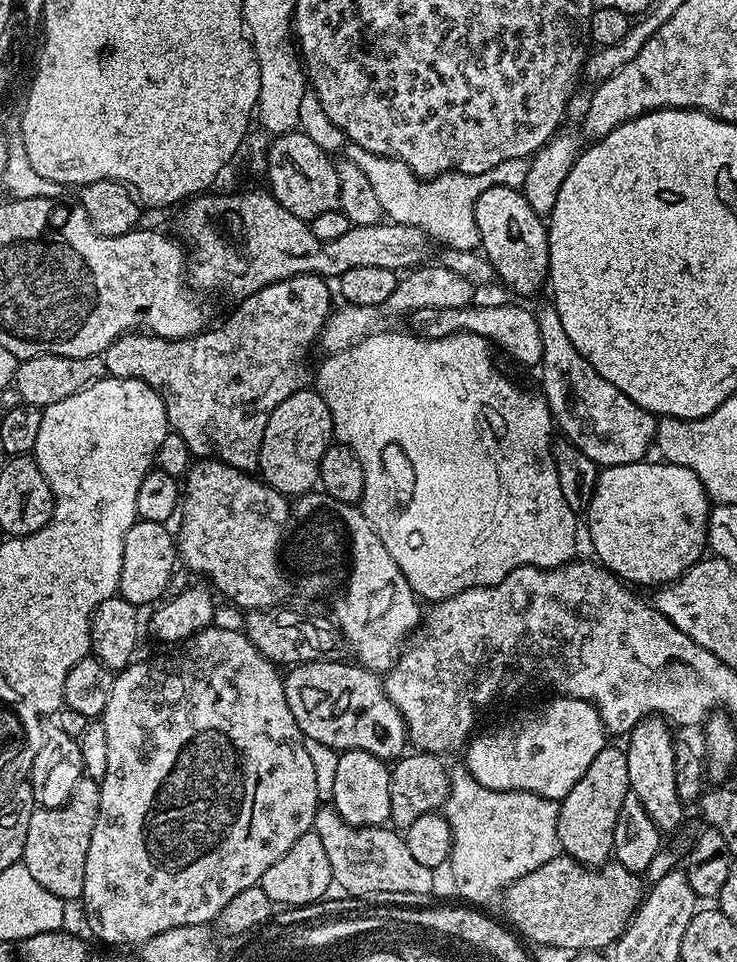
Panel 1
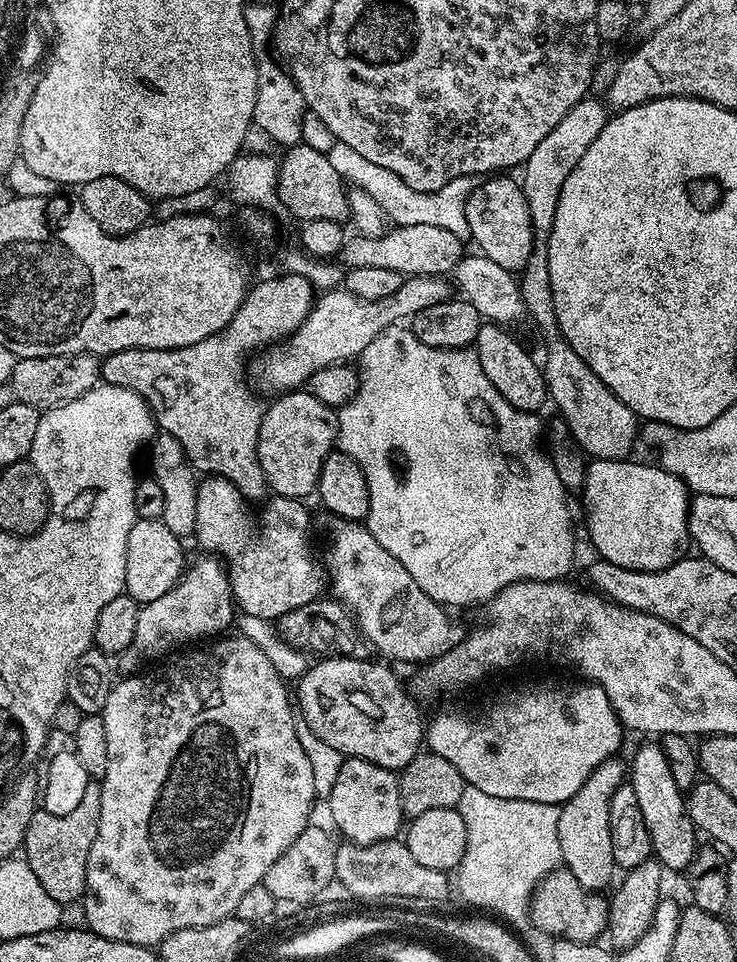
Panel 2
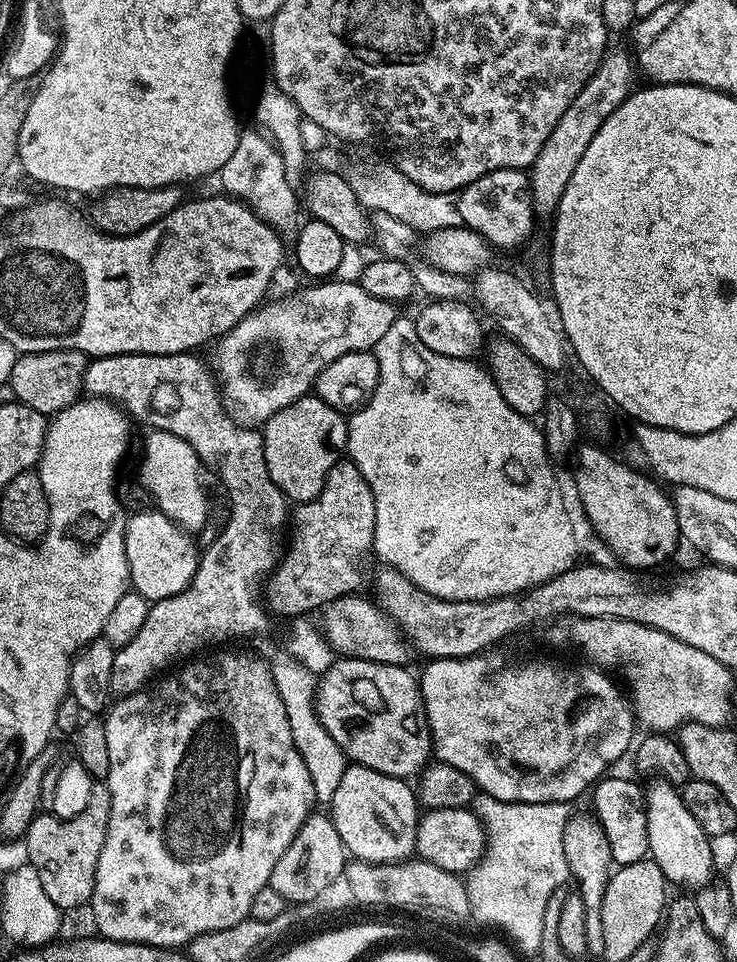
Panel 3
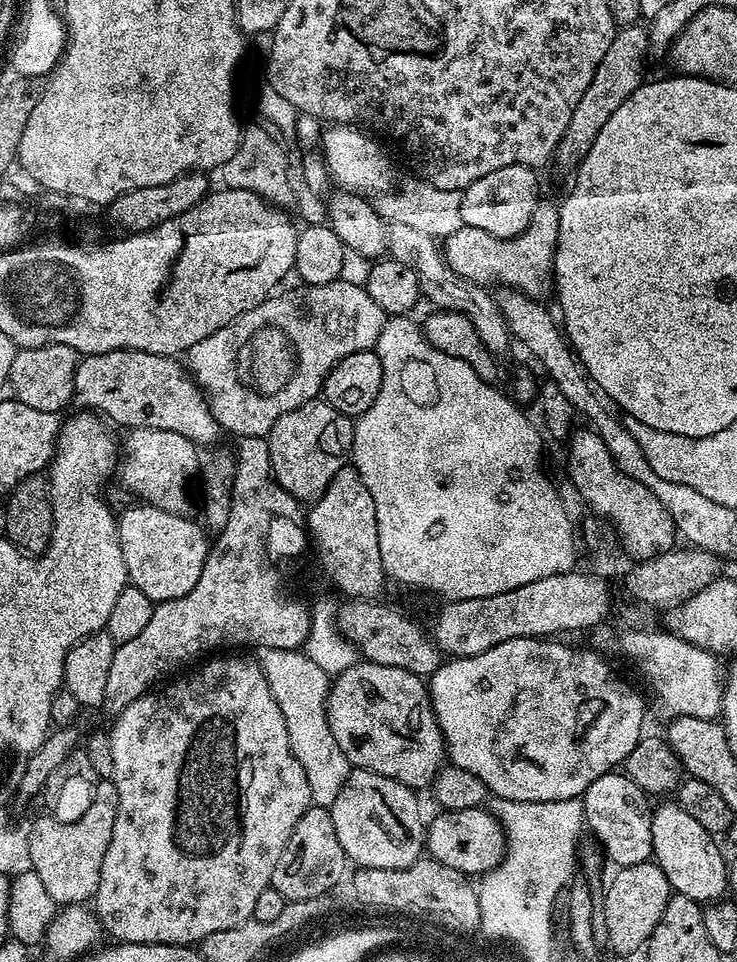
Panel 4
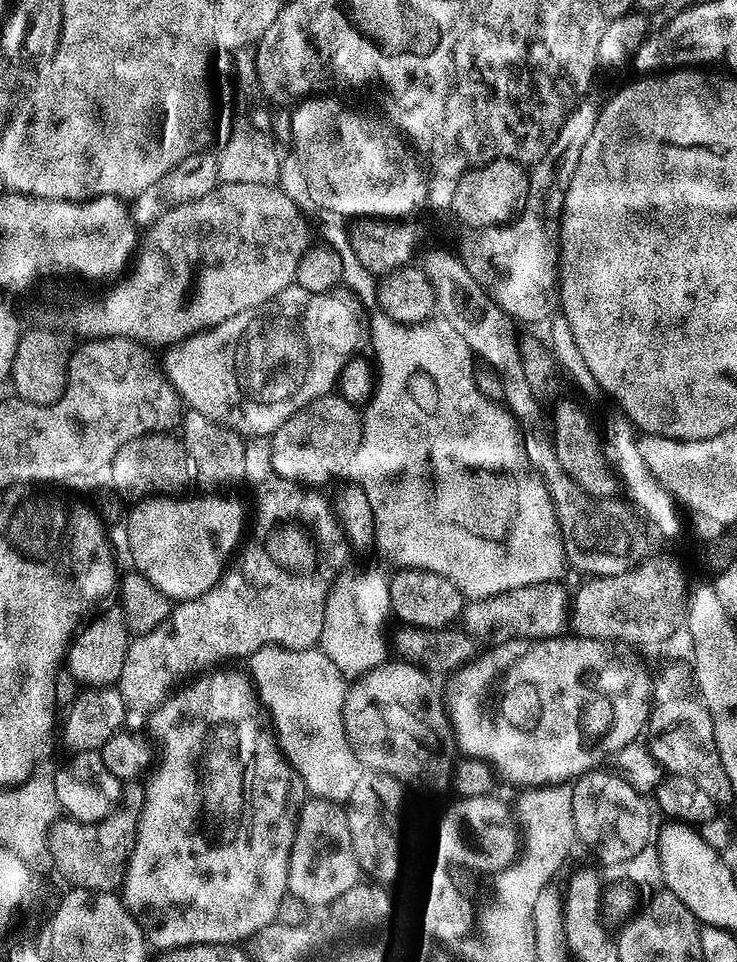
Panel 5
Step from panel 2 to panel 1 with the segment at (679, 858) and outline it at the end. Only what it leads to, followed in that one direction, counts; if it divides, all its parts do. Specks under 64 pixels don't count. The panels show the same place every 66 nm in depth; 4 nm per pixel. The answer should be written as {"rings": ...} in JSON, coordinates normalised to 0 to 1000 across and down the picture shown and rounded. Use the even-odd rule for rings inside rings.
{"rings":[[[877,744],[866,755],[860,755],[849,769],[849,791],[853,801],[856,826],[871,834],[877,846],[896,861],[897,866],[917,865],[928,852],[931,837],[920,830],[920,813],[915,813],[915,780],[917,769],[913,758],[900,744]]]}

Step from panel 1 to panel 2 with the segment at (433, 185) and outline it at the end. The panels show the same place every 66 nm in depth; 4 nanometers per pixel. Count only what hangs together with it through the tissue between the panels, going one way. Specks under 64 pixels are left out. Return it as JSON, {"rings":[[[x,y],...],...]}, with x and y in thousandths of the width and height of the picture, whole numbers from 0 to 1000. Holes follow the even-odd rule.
{"rings":[[[452,147],[444,159],[448,173],[482,194],[497,198],[499,202],[524,219],[526,227],[539,235],[578,234],[596,235],[621,246],[635,245],[636,232],[632,231],[631,216],[638,202],[647,195],[650,186],[645,183],[623,183],[613,186],[598,198],[570,200],[547,189],[540,181],[522,174],[501,168],[486,156],[476,155],[469,149]]]}

